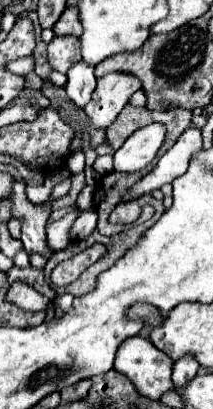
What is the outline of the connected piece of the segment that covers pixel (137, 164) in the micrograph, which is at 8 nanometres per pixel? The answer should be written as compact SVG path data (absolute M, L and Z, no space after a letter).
M151 124L137 130L113 154L113 168L117 172L143 170L155 158L159 146L163 144L163 138L165 138L165 128L159 124Z

